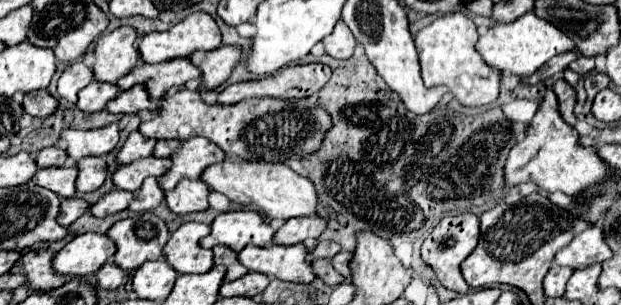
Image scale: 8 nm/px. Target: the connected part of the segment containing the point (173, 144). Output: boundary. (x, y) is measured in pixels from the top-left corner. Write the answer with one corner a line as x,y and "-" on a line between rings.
167,139
157,141
157,143
155,143
155,149
153,149
153,155
155,155
155,157
169,157
179,145
181,145
179,141
167,141

